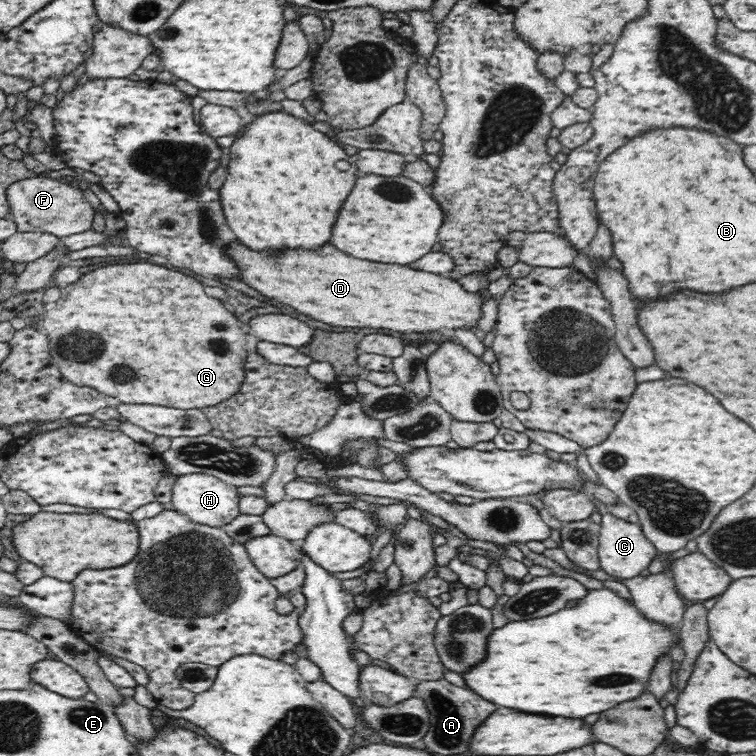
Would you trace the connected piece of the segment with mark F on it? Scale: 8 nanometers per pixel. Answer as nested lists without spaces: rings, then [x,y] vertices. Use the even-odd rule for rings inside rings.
[[[42,175],[13,182],[7,192],[10,214],[18,232],[49,233],[58,238],[91,230],[96,216],[76,184],[52,180]]]

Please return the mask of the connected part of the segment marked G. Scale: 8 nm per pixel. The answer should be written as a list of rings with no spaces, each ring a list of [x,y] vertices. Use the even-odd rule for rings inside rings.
[[[156,264],[106,266],[82,275],[74,284],[59,287],[58,300],[44,306],[38,327],[52,346],[58,346],[58,340],[70,334],[66,342],[60,344],[62,356],[78,362],[92,362],[116,384],[132,380],[152,380],[160,382],[160,386],[172,384],[172,398],[166,400],[170,404],[160,406],[182,410],[205,409],[228,400],[240,390],[244,382],[244,364],[249,354],[246,351],[247,334],[236,315],[228,312],[220,300],[206,296],[204,288],[194,278]],[[90,332],[98,334],[102,342],[92,342]]]

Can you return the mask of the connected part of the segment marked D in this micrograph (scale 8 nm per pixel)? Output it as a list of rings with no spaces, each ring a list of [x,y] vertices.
[[[232,244],[230,256],[242,269],[243,282],[250,285],[282,304],[291,306],[298,313],[311,316],[314,320],[331,325],[332,327],[388,330],[401,334],[420,335],[437,333],[442,329],[466,331],[478,329],[482,316],[484,298],[479,292],[466,290],[457,280],[442,274],[434,274],[422,270],[412,270],[406,266],[392,266],[392,264],[376,264],[368,260],[352,258],[340,250],[336,250],[332,244],[322,246],[322,250],[316,252],[304,252],[304,250],[286,250],[278,258],[270,258],[266,254],[258,254],[252,250],[246,250],[242,244]]]

